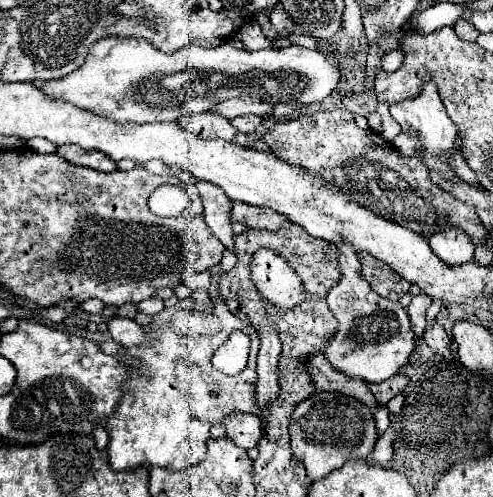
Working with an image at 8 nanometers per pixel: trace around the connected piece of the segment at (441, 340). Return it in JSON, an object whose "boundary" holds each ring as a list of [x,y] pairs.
{"boundary":[[[436,321],[428,323],[428,327],[424,329],[424,335],[422,337],[424,337],[424,341],[426,341],[428,347],[436,349],[446,359],[452,359],[452,353],[448,349],[450,347],[450,339],[448,339],[448,335],[446,335],[446,331],[444,331],[442,325],[438,325]]]}

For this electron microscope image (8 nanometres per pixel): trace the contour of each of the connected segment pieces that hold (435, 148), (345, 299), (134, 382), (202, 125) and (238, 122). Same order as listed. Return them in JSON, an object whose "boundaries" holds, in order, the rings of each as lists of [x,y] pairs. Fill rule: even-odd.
{"boundaries":[[[[424,81],[422,83],[422,91],[412,97],[412,99],[406,99],[406,101],[400,101],[400,103],[394,103],[390,107],[390,113],[392,117],[396,119],[396,123],[400,123],[400,127],[404,131],[408,131],[410,127],[416,129],[420,133],[420,139],[422,139],[422,145],[424,145],[424,151],[420,155],[422,163],[428,165],[428,169],[434,169],[438,173],[442,173],[444,177],[454,177],[454,169],[448,165],[448,153],[452,153],[452,149],[456,149],[456,129],[454,129],[454,121],[450,121],[448,113],[444,111],[444,105],[440,101],[440,95],[438,95],[438,87],[434,81]]],[[[338,245],[338,251],[342,279],[330,289],[328,305],[340,325],[336,335],[328,341],[324,355],[348,377],[362,377],[366,383],[382,383],[394,377],[408,363],[408,357],[416,347],[416,335],[412,331],[408,311],[400,303],[374,293],[368,281],[360,275],[358,253],[348,245]]],[[[192,299],[178,301],[162,313],[156,313],[148,331],[158,333],[158,337],[144,347],[126,347],[126,355],[140,361],[142,367],[128,369],[128,379],[122,383],[126,393],[118,401],[114,415],[106,421],[110,437],[108,453],[114,471],[138,465],[160,465],[174,471],[188,469],[206,455],[212,425],[222,423],[230,413],[260,413],[254,399],[260,339],[258,333],[250,329],[250,323],[240,321],[223,302],[216,299],[210,301],[210,305],[196,305]],[[236,329],[250,337],[248,365],[240,375],[228,377],[214,369],[210,359]]],[[[208,111],[208,113],[194,115],[194,135],[198,135],[198,137],[222,137],[222,139],[232,141],[236,135],[236,129],[220,113]]],[[[242,115],[242,117],[234,117],[232,119],[232,125],[240,131],[240,133],[246,133],[246,135],[252,135],[256,131],[256,127],[260,125],[262,117],[258,115]]]]}

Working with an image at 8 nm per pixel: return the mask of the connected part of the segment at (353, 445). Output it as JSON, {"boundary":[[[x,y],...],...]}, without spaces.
{"boundary":[[[318,391],[296,405],[290,423],[290,445],[294,459],[302,461],[310,481],[340,469],[348,459],[366,459],[378,439],[372,411],[354,397],[338,391]]]}

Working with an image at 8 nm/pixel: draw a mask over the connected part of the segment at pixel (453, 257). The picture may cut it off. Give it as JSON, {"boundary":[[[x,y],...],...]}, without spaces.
{"boundary":[[[446,227],[430,235],[430,247],[448,265],[462,265],[474,257],[474,243],[458,227]]]}

